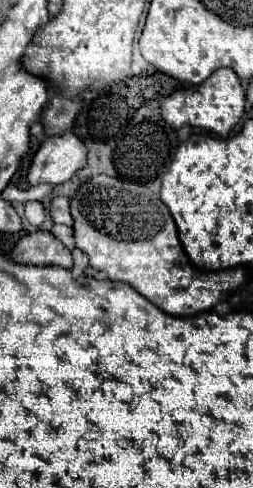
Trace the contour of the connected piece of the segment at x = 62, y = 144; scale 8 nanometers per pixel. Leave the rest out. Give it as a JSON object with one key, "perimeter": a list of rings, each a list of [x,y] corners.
{"perimeter":[[[65,132],[59,136],[49,136],[35,152],[27,180],[29,184],[63,184],[71,180],[81,168],[87,166],[87,148],[73,134]]]}

